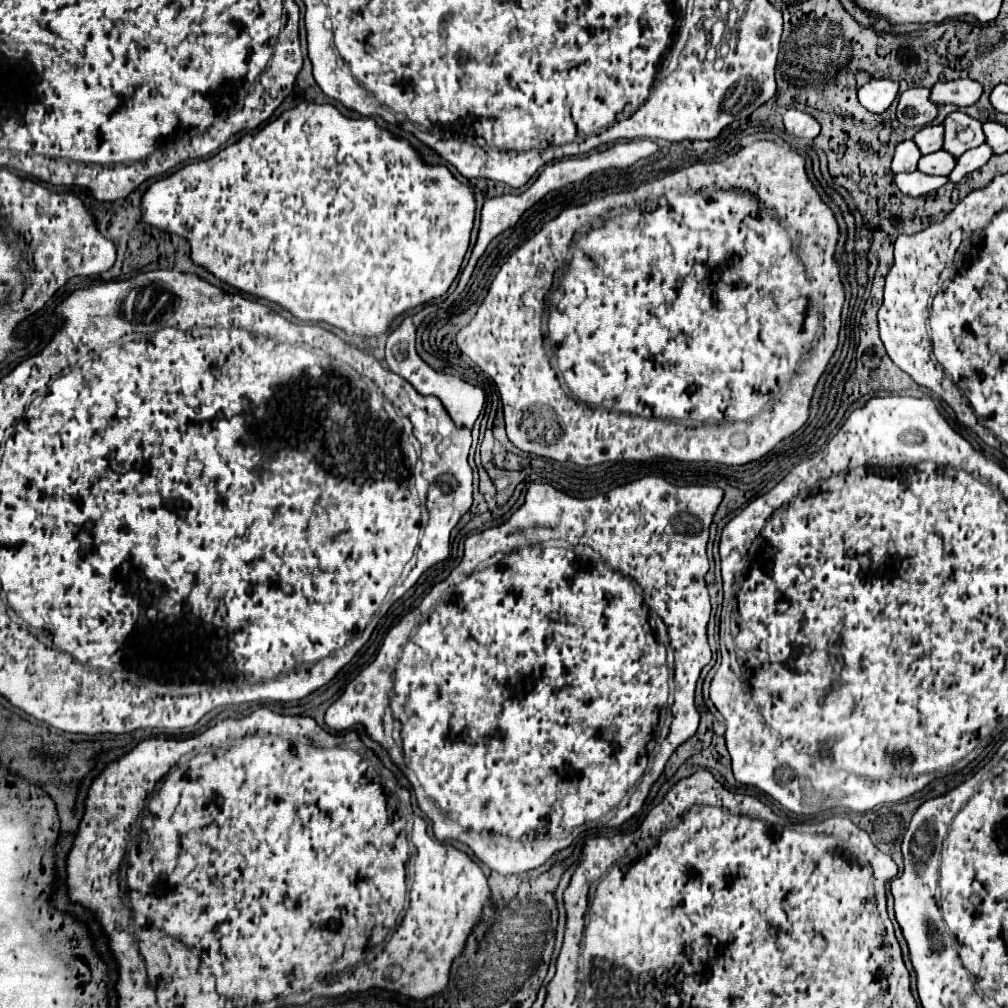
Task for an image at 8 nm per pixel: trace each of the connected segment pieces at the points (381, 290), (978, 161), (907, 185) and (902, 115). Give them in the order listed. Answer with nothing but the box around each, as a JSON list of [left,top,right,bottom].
[[141,103,475,337],[949,143,995,183],[895,171,947,197],[897,87,937,127]]

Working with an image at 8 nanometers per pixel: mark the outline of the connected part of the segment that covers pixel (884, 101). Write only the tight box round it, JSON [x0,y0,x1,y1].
[859,79,899,113]

